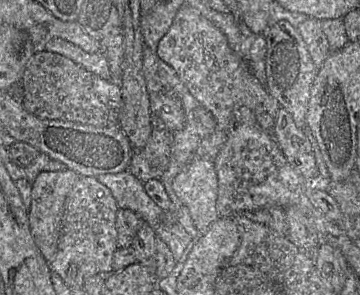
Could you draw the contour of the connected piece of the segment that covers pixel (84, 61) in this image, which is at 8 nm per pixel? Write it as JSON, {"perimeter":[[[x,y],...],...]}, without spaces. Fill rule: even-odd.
{"perimeter":[[[52,38],[44,43],[34,43],[34,51],[45,51],[60,54],[77,65],[81,66],[94,76],[99,76],[110,81],[108,64],[106,59],[100,54],[89,54],[72,43],[60,38]]]}

